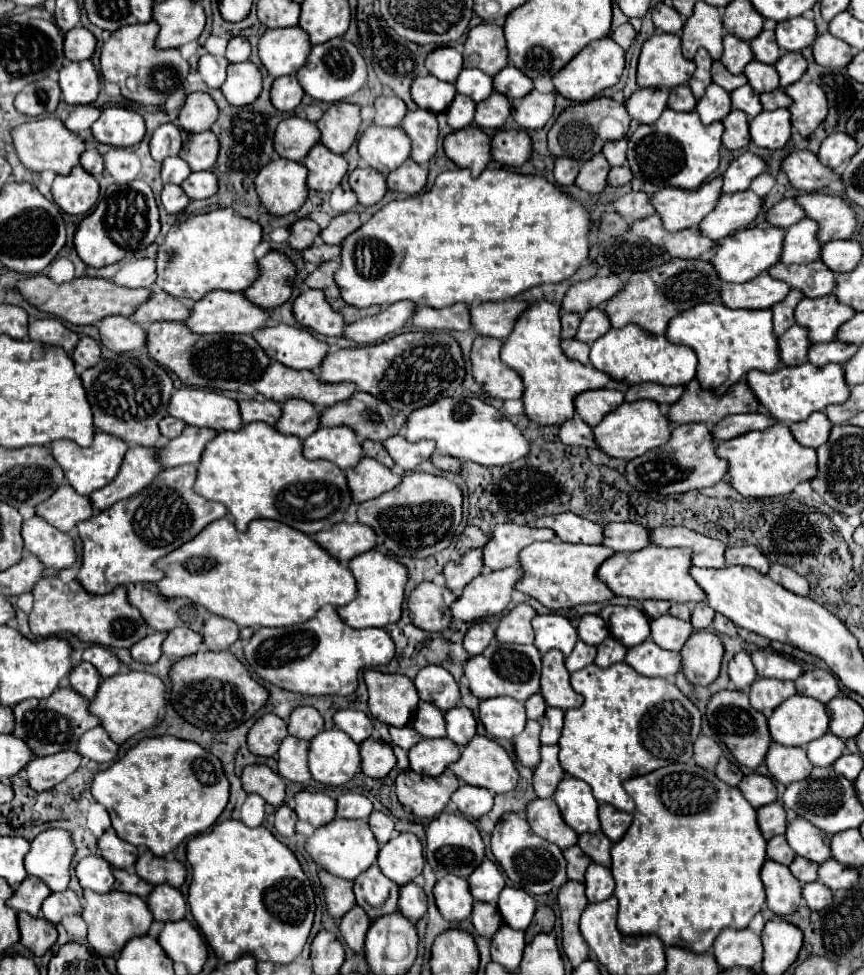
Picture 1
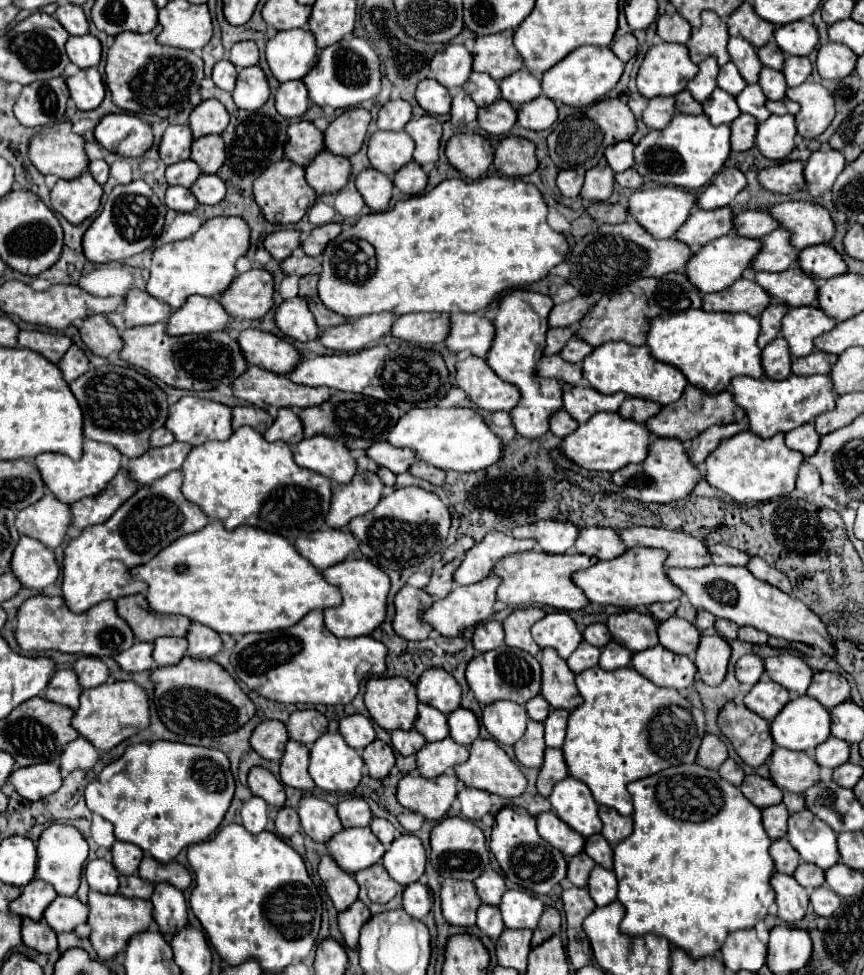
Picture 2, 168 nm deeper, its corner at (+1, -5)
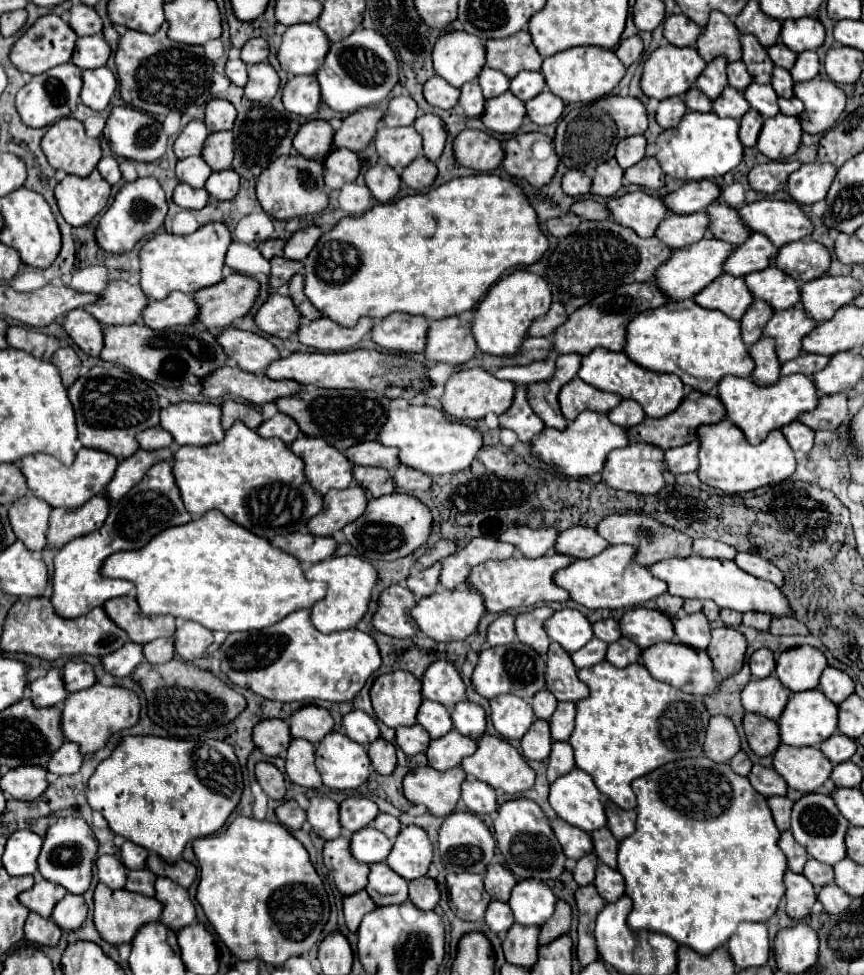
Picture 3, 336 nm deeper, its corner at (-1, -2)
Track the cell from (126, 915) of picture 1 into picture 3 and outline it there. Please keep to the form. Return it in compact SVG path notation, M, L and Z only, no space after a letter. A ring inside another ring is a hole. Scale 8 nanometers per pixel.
M98 883L96 891L94 891L94 923L96 923L96 929L102 935L102 939L112 943L112 945L132 941L136 931L142 925L160 919L162 909L164 907L154 897L144 897L140 893L132 893L132 891L126 891L126 889L112 891L104 883Z

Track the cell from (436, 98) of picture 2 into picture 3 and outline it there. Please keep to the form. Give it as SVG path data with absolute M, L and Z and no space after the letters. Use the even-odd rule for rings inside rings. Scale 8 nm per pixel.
M432 77L426 85L424 85L424 97L430 105L436 105L440 109L452 109L458 103L460 97L460 89L452 87L450 83L446 83L442 77Z

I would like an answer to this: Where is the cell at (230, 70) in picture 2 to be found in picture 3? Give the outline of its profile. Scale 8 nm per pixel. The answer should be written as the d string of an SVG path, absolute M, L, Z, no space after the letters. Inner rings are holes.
M228 61L226 63L226 75L230 77L230 81L238 87L244 87L248 81L248 67L244 61Z

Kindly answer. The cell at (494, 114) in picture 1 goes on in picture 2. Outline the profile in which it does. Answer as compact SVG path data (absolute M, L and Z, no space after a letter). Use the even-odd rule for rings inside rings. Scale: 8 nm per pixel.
M496 100L494 104L478 110L478 126L488 134L508 134L516 124L516 110L508 100Z

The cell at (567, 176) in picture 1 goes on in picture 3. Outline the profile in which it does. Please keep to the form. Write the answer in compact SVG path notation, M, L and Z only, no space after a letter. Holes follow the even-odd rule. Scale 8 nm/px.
M570 169L564 177L562 177L562 189L566 195L570 197L582 197L586 193L590 193L590 185L592 179L586 177L582 171L578 169Z

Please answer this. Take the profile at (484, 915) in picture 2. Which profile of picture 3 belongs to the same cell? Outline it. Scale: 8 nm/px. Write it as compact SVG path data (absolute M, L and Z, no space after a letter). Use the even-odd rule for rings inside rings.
M490 901L488 909L486 909L486 923L488 923L490 931L494 931L498 935L504 935L514 925L512 909L508 907L508 903Z

